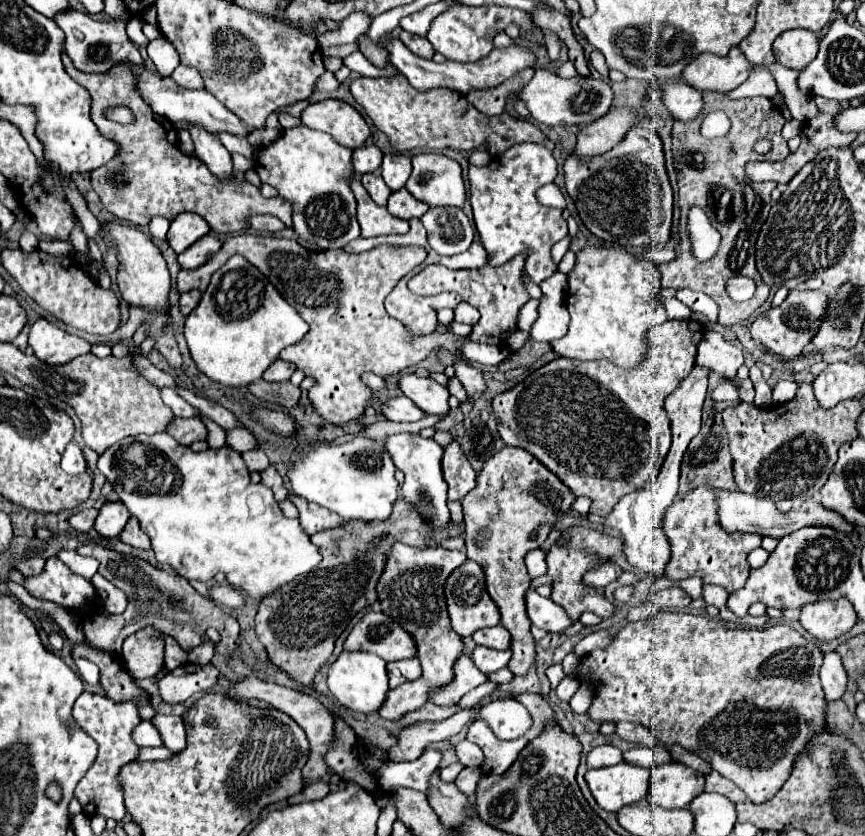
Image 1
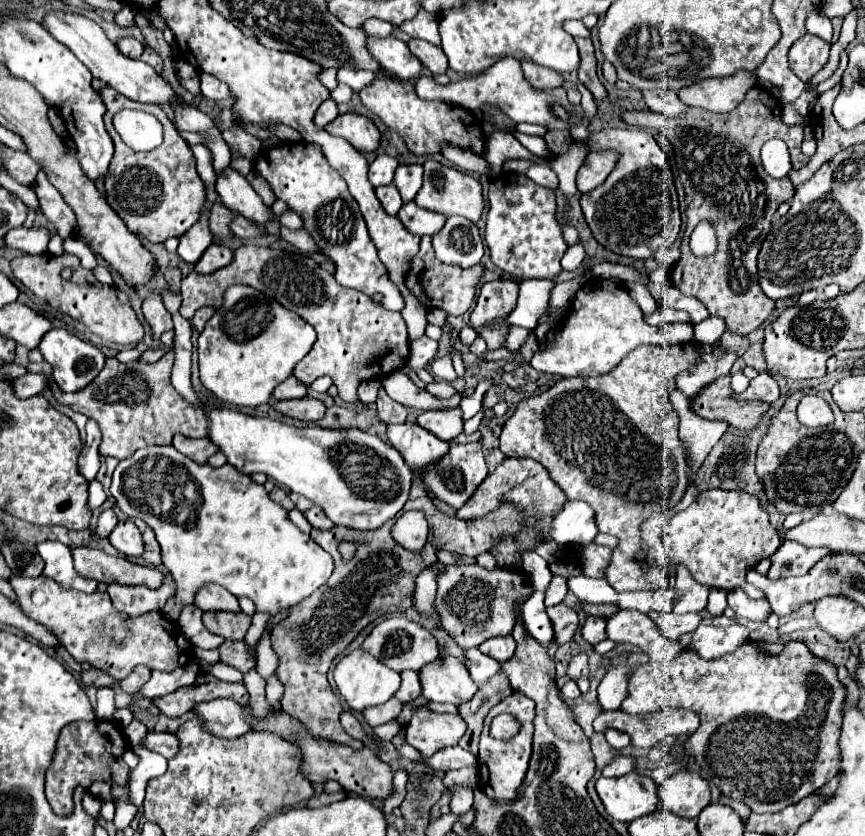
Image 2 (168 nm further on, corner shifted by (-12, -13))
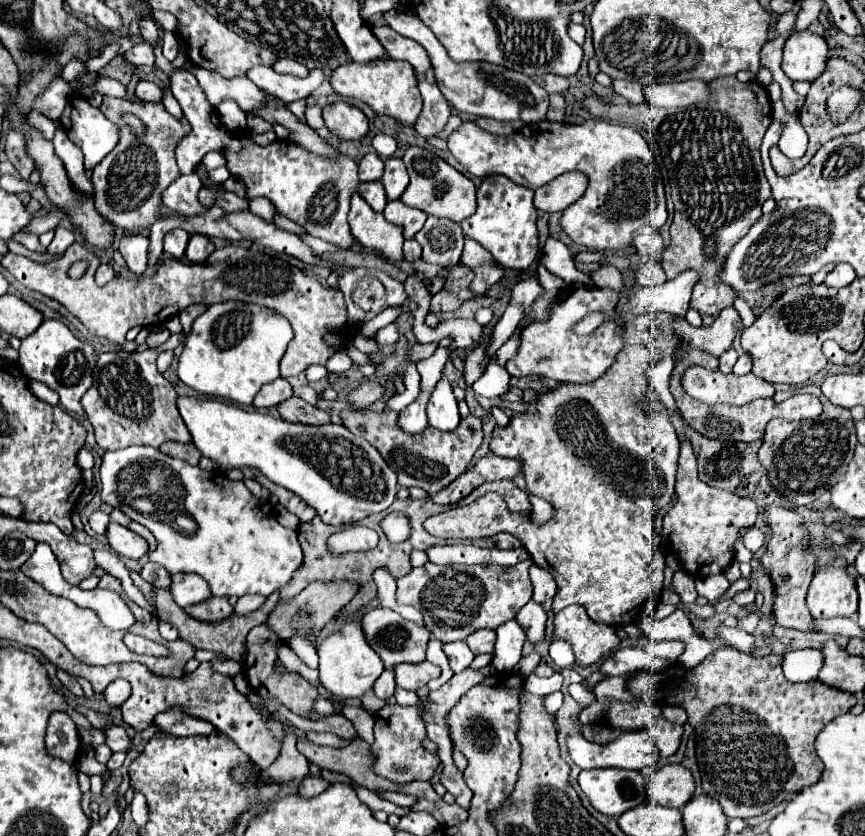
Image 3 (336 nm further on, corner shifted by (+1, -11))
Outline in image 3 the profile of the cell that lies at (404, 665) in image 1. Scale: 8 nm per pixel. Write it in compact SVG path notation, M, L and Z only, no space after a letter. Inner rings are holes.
M385 669L385 671L381 673L381 677L377 679L377 685L373 685L373 693L375 693L379 699L389 699L389 697L393 697L395 687L397 687L397 683L395 683L393 671Z

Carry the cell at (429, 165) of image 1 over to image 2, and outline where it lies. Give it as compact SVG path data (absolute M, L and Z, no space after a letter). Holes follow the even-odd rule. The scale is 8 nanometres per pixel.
M426 159L424 163L424 185L416 195L416 205L442 213L446 217L450 215L462 215L470 221L478 221L484 211L484 197L482 197L482 185L472 175L466 175L462 171L456 171L452 167L446 167L434 159Z

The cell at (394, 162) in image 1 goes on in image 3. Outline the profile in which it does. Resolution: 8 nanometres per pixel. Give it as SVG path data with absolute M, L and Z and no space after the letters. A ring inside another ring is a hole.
M391 157L385 161L385 175L381 179L383 183L387 183L385 191L387 191L387 199L393 201L393 199L399 199L403 195L403 191L407 189L409 185L409 175L407 175L407 169L405 169L405 163L397 157Z

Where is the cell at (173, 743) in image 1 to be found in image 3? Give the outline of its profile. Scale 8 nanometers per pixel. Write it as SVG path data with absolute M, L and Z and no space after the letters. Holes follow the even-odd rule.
M111 725L105 733L105 739L107 739L107 747L111 751L131 751L133 749L133 741L129 739L129 735L125 733L123 727L117 727L117 725Z

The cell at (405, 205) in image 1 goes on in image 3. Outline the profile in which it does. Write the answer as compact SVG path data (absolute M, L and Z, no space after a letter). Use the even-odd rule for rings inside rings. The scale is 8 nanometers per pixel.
M387 201L383 215L389 223L399 225L403 229L405 239L413 239L415 233L421 231L421 227L425 225L425 219L427 219L427 213L423 213L421 209L413 209L409 205L405 205L403 201Z

